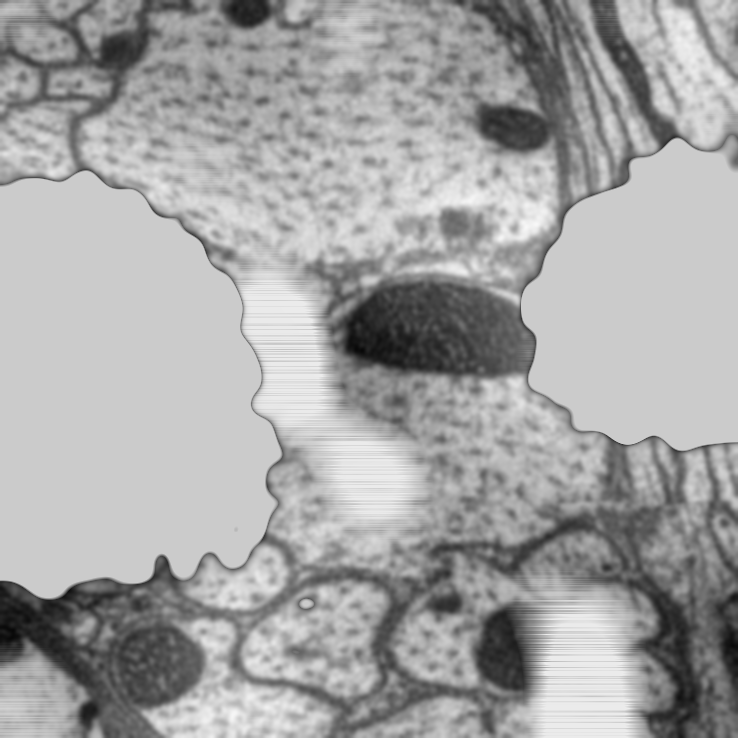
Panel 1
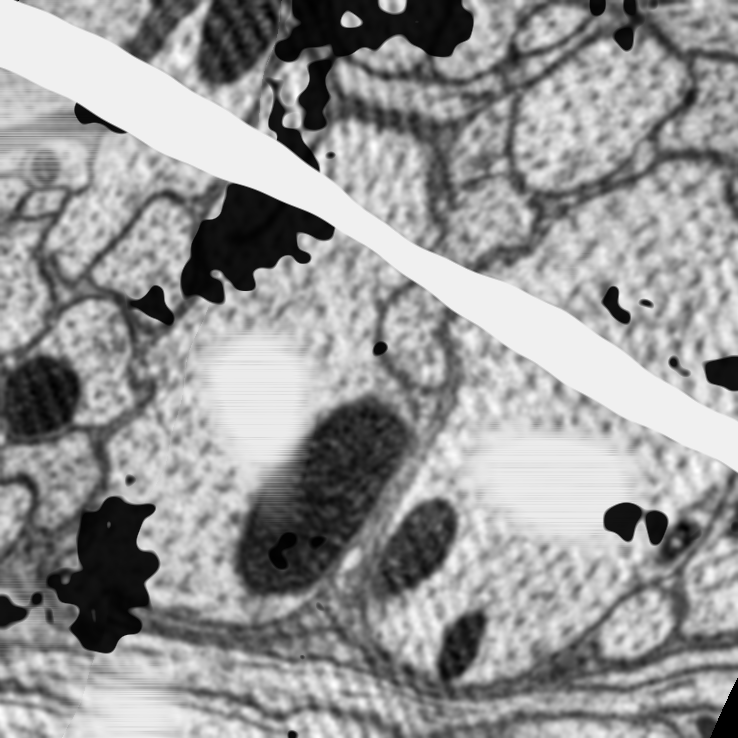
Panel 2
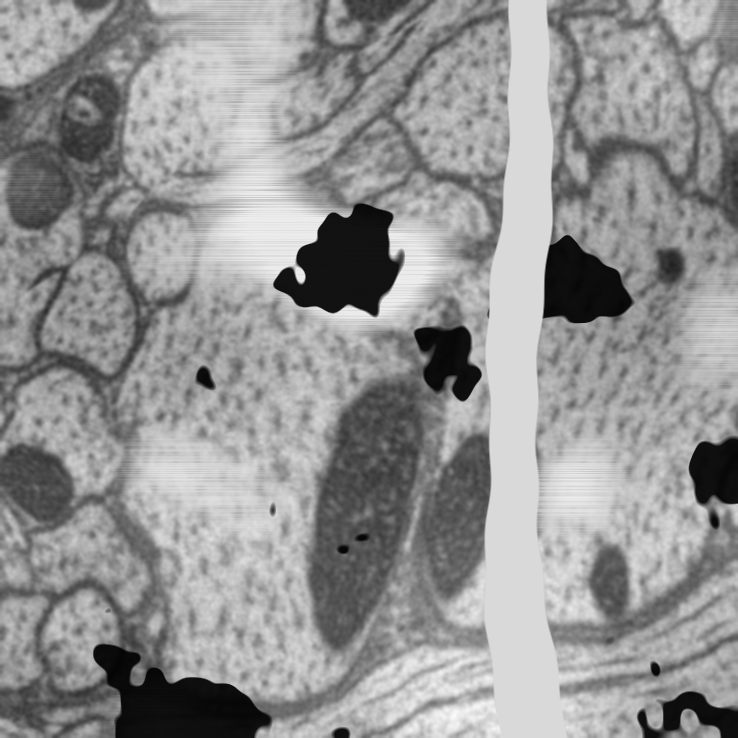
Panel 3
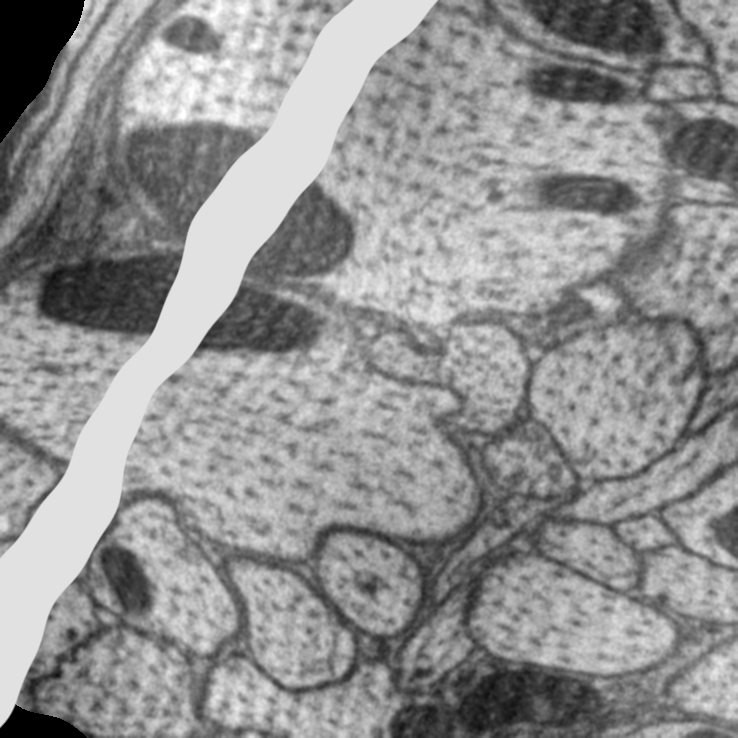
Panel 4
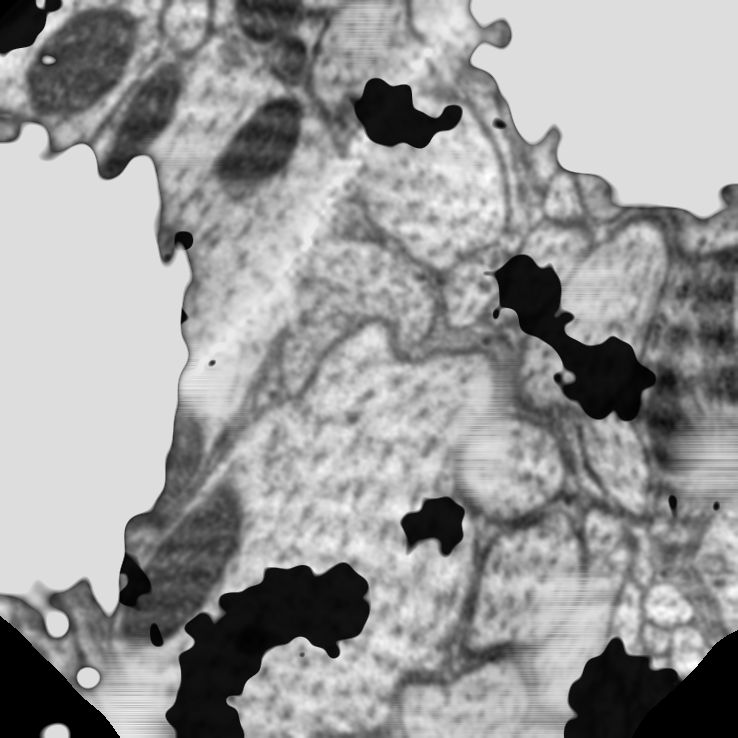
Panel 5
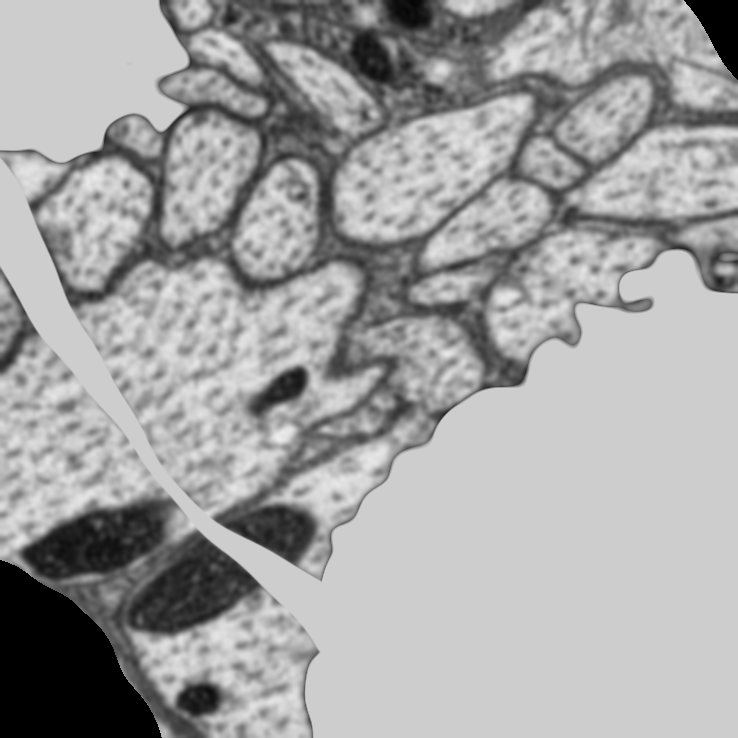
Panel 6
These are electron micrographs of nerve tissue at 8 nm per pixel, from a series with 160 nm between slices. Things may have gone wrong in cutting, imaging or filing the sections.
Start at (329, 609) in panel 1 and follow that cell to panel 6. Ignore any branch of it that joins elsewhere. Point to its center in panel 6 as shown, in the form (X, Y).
(207, 160)

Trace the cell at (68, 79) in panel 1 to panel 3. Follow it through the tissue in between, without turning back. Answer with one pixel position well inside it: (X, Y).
(710, 163)

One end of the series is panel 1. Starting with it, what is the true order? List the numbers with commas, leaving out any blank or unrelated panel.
1, 2, 3, 4, 5, 6

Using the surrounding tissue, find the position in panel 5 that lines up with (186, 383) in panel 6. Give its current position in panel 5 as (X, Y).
(323, 565)

